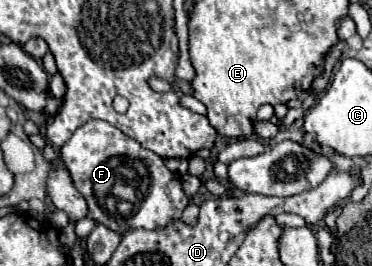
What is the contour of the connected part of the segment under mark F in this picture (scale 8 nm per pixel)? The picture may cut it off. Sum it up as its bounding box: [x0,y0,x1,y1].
[60,120,188,234]

